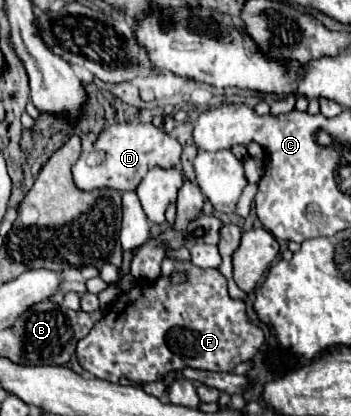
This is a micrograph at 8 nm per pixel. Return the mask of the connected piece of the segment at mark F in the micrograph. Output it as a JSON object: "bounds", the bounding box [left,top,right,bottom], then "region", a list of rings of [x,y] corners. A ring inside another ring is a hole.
{"bounds":[76,260,264,382],"region":[[[166,260],[162,262],[162,278],[158,278],[156,282],[134,284],[134,288],[130,290],[130,302],[128,292],[120,294],[120,298],[106,312],[106,316],[100,322],[96,322],[96,326],[86,338],[78,342],[76,356],[84,370],[106,382],[118,382],[120,378],[128,378],[132,382],[154,382],[162,380],[168,372],[182,370],[186,366],[214,372],[230,372],[240,362],[256,356],[262,344],[264,330],[250,322],[244,300],[230,298],[226,278],[218,270],[202,270],[192,262]],[[174,270],[186,270],[188,280],[174,286],[168,280],[170,272]]]}

